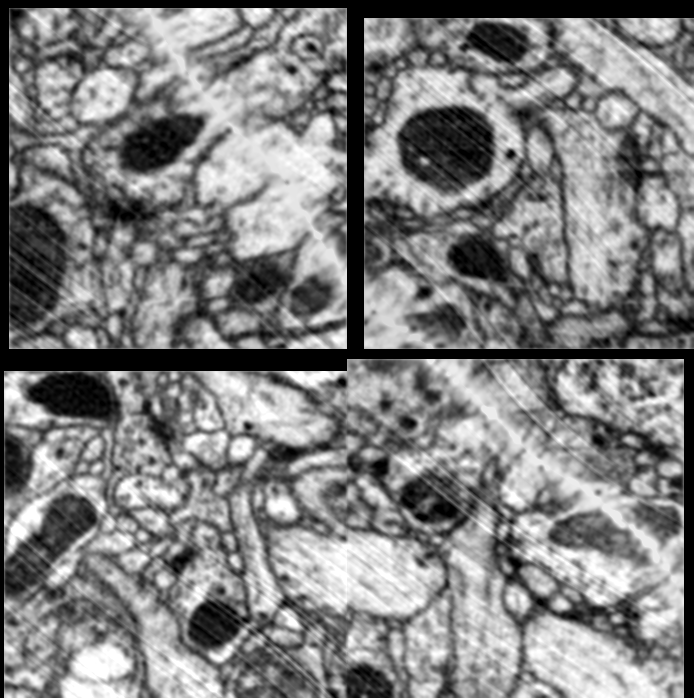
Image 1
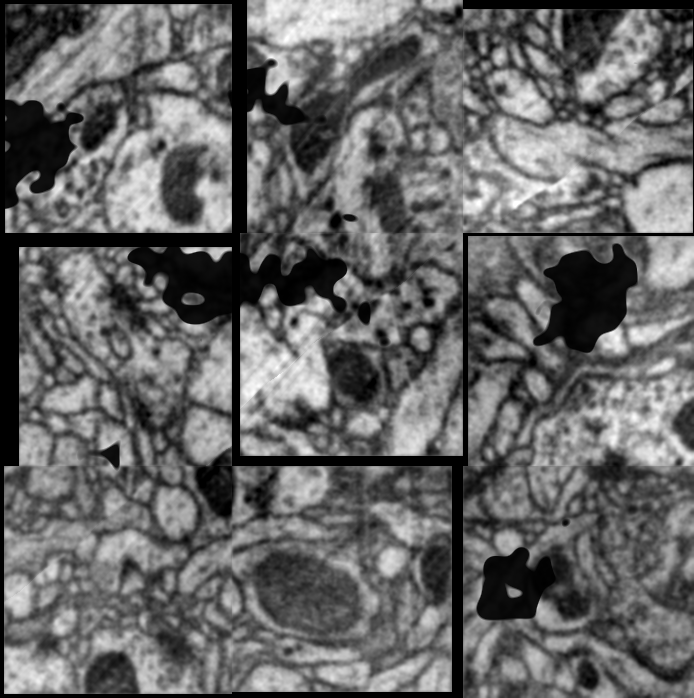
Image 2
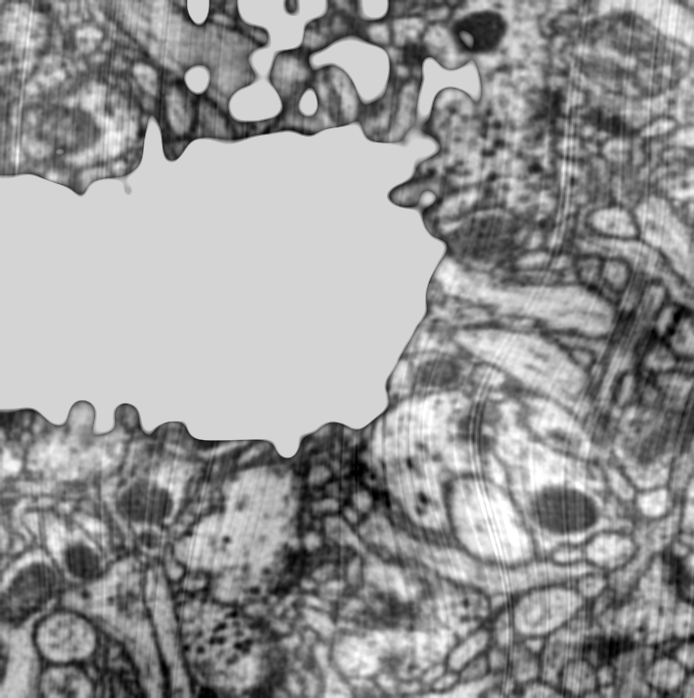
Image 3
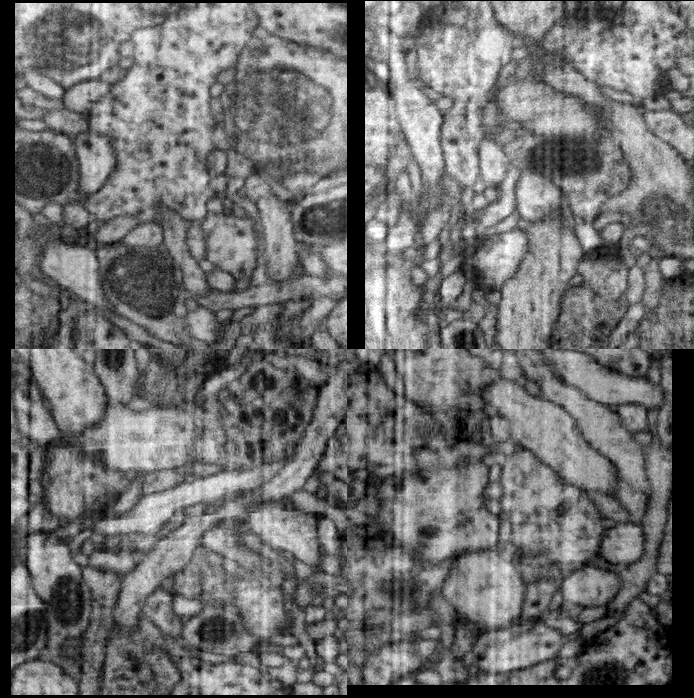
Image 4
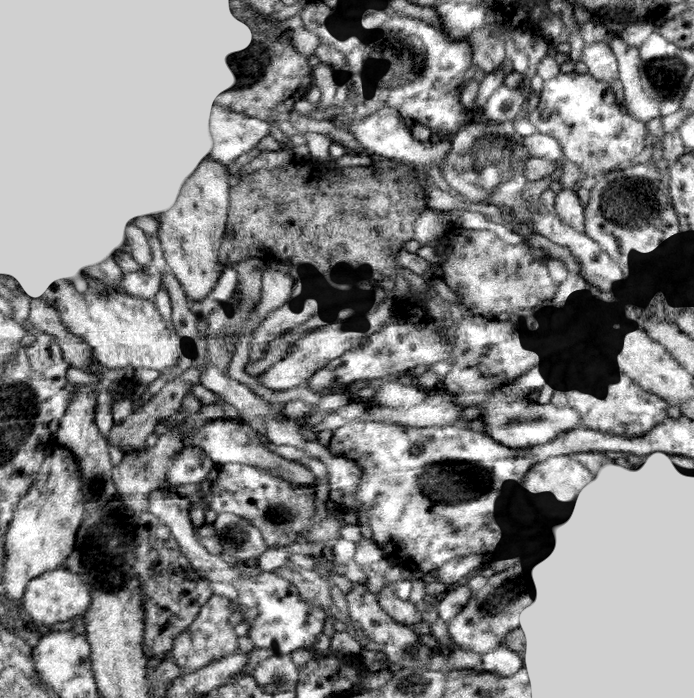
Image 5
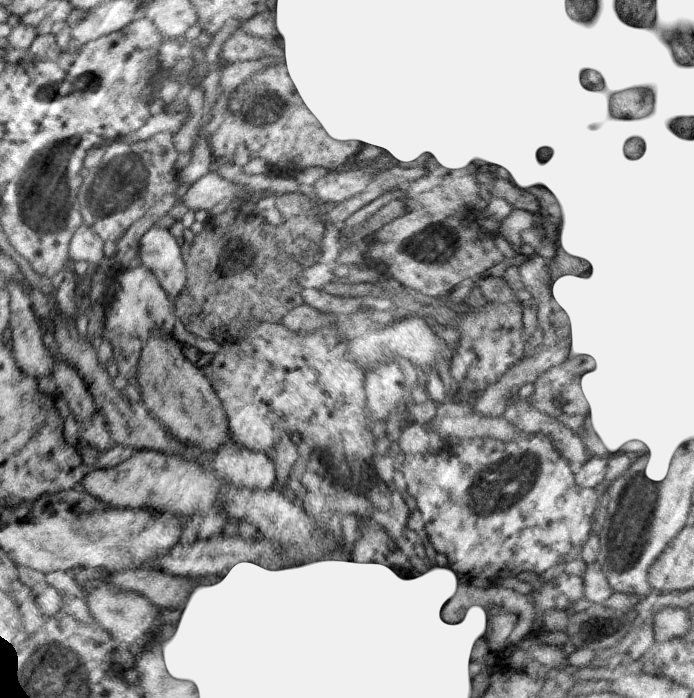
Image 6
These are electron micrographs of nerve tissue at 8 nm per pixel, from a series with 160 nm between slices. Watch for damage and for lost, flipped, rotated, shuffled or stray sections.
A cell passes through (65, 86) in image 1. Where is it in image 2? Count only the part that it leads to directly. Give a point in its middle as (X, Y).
(115, 553)

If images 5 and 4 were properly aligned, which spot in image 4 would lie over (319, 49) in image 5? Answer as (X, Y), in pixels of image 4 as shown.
(664, 151)

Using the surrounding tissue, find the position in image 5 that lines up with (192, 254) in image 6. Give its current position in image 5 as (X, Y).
(274, 160)

